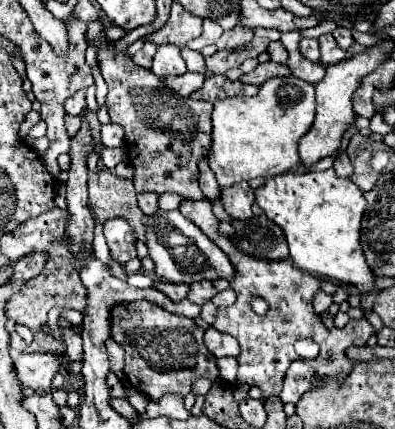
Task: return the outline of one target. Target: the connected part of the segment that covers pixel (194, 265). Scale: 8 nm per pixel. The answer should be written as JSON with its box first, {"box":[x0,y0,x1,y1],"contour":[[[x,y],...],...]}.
{"box":[145,210,235,282],"contour":[[[161,210],[155,216],[145,218],[145,230],[147,230],[147,248],[149,256],[155,262],[155,274],[167,282],[197,282],[197,280],[217,280],[225,278],[227,282],[233,282],[235,278],[235,266],[229,260],[223,250],[209,240],[191,220],[187,220],[179,210],[165,212]]]}

